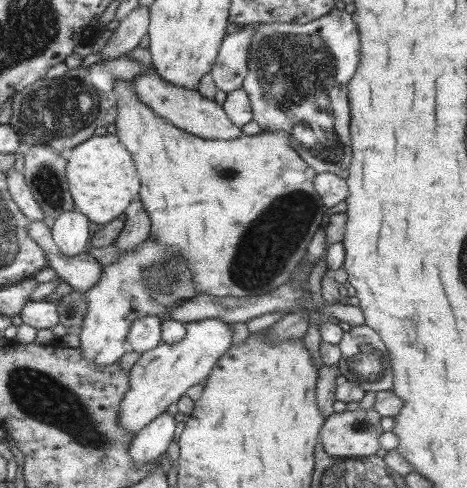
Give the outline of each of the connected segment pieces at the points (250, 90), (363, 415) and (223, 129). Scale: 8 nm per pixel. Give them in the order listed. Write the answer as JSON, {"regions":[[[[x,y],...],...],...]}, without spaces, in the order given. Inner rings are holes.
{"regions":[[[[346,10],[327,12],[317,20],[305,24],[257,23],[251,35],[250,54],[247,57],[249,70],[242,80],[242,89],[247,94],[252,112],[260,132],[285,132],[290,146],[302,157],[307,165],[319,173],[331,173],[347,179],[350,166],[351,147],[349,144],[349,104],[347,104],[347,82],[354,76],[359,62],[359,38],[352,14]]],[[[373,408],[353,411],[343,410],[339,413],[331,413],[325,418],[322,430],[319,432],[318,442],[321,443],[329,457],[336,458],[367,458],[375,454],[375,450],[380,448],[379,435],[383,434],[380,426],[381,416]]],[[[147,69],[145,73],[137,75],[132,82],[135,96],[147,105],[147,108],[151,108],[153,112],[163,117],[163,120],[169,121],[183,132],[205,140],[233,140],[243,134],[241,129],[226,115],[221,105],[203,97],[197,90],[187,90],[187,88],[169,84],[155,70]]]]}

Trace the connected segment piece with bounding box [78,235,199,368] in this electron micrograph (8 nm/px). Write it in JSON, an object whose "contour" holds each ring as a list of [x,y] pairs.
{"contour":[[[150,235],[147,237],[135,251],[123,255],[115,253],[111,245],[93,247],[87,252],[102,267],[99,280],[83,293],[88,312],[78,332],[78,348],[83,352],[83,360],[99,368],[118,362],[125,354],[123,342],[134,320],[157,316],[164,321],[171,305],[199,295],[191,282],[191,272],[171,259],[169,253],[164,254]]]}

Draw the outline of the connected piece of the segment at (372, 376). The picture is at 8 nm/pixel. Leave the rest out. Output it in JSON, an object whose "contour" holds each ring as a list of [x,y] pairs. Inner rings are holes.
{"contour":[[[353,327],[342,334],[339,344],[340,360],[335,364],[338,374],[362,388],[364,392],[391,391],[393,388],[392,370],[385,345],[378,334],[368,327]]]}

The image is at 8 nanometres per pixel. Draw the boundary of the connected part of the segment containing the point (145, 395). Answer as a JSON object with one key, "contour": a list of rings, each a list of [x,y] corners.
{"contour":[[[215,318],[185,323],[185,336],[179,342],[163,343],[142,352],[128,370],[130,390],[123,395],[123,400],[119,403],[119,428],[134,435],[151,423],[151,420],[155,420],[161,412],[165,412],[169,404],[177,403],[185,390],[201,380],[205,381],[215,362],[232,346],[229,344],[232,334],[227,330],[227,325]]]}

